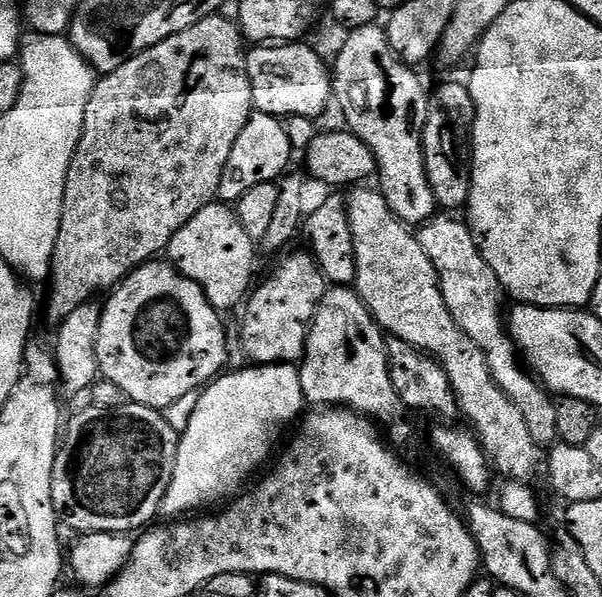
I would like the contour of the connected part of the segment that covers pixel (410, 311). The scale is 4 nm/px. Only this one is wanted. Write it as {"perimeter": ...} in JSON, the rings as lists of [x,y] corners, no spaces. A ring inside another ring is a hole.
{"perimeter":[[[357,188],[347,198],[349,232],[353,235],[353,255],[357,259],[355,289],[367,304],[373,318],[386,335],[411,344],[417,350],[437,359],[447,372],[457,397],[458,411],[469,420],[490,463],[505,473],[509,480],[528,483],[543,466],[543,450],[527,429],[523,412],[501,391],[487,368],[483,352],[455,324],[455,316],[447,308],[431,256],[423,248],[420,237],[391,212],[380,189]]]}

